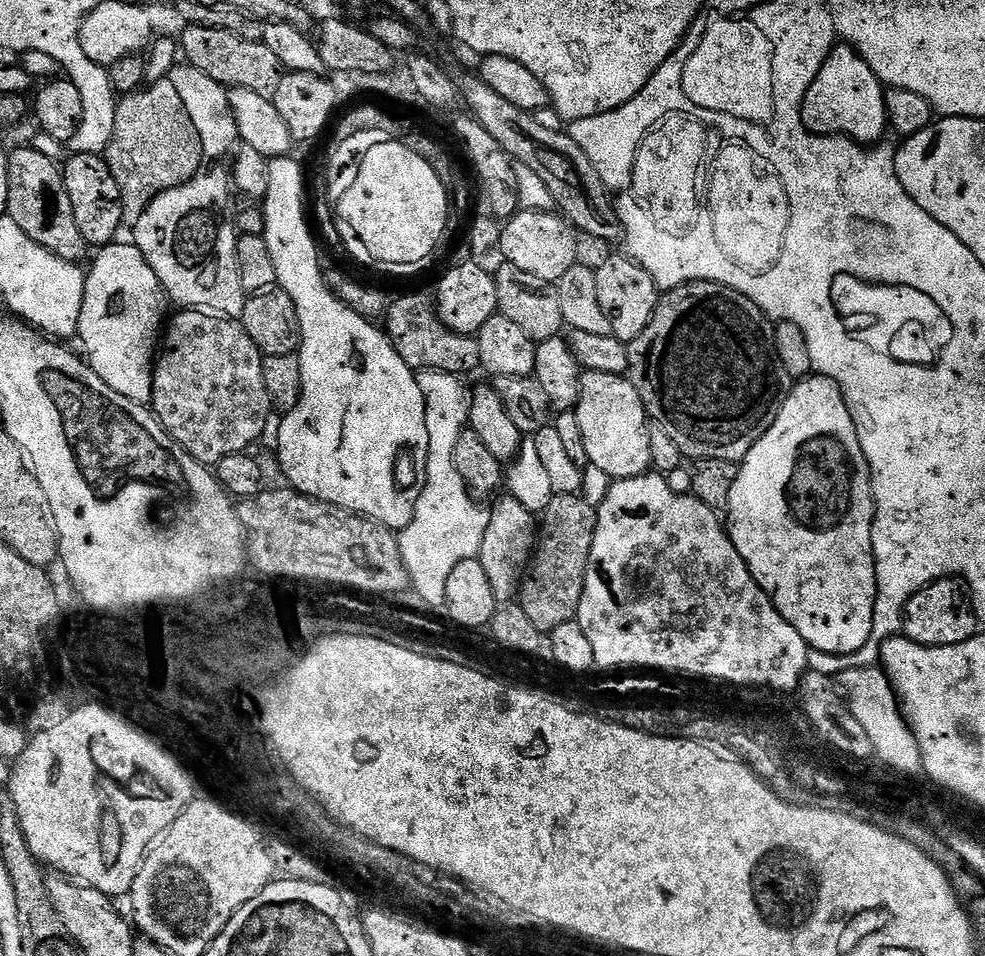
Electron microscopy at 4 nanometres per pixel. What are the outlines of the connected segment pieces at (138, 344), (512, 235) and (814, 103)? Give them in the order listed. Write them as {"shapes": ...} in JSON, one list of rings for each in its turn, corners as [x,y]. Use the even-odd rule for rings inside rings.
{"shapes":[[[[120,243],[105,244],[96,257],[91,257],[92,269],[89,267],[84,277],[78,341],[84,347],[86,363],[110,390],[130,398],[130,402],[148,406],[152,402],[152,369],[170,301],[135,243]]],[[[521,210],[508,220],[503,221],[500,229],[499,245],[507,263],[518,270],[530,274],[541,285],[555,285],[570,270],[570,266],[578,263],[576,256],[577,229],[573,228],[563,215],[555,211],[530,212]]],[[[847,46],[833,47],[818,70],[818,78],[806,90],[804,128],[814,136],[847,136],[857,144],[879,145],[890,128],[885,93],[885,85],[875,77],[865,57]]]]}

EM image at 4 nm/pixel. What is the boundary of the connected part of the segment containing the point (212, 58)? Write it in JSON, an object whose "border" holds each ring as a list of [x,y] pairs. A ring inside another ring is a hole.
{"border":[[[187,25],[185,32],[178,36],[178,48],[183,59],[193,68],[202,70],[206,78],[214,78],[214,82],[223,84],[225,89],[241,88],[254,90],[254,94],[275,97],[278,82],[282,82],[286,69],[280,65],[278,58],[262,42],[250,42],[246,38],[238,38],[238,34],[230,34],[230,30],[218,30],[206,26]]]}

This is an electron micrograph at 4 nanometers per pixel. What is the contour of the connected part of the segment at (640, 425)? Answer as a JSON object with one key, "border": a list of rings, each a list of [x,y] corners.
{"border":[[[584,372],[580,377],[580,393],[574,411],[582,430],[582,443],[586,445],[588,464],[609,476],[609,481],[642,476],[652,468],[650,421],[642,398],[638,398],[638,390],[634,390],[627,375]]]}

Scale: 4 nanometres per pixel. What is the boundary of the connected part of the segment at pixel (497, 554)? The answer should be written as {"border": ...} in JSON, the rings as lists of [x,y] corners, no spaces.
{"border":[[[499,500],[495,501],[497,504],[488,512],[488,525],[478,559],[482,562],[482,570],[486,570],[486,578],[490,578],[490,590],[494,590],[496,601],[512,602],[517,599],[520,581],[524,579],[536,547],[538,524],[533,513],[528,512],[517,500]]]}

